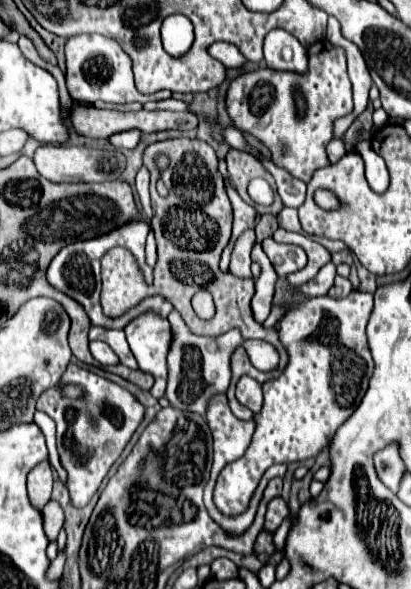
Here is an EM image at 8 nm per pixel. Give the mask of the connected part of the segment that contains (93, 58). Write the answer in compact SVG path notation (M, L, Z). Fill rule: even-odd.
M73 35L65 43L65 57L67 57L67 89L73 97L73 101L79 101L79 103L141 101L142 104L145 104L149 101L159 101L159 99L168 99L172 96L172 92L167 89L150 95L141 95L133 83L133 71L131 71L129 55L121 49L121 45L117 41L113 41L109 37Z

